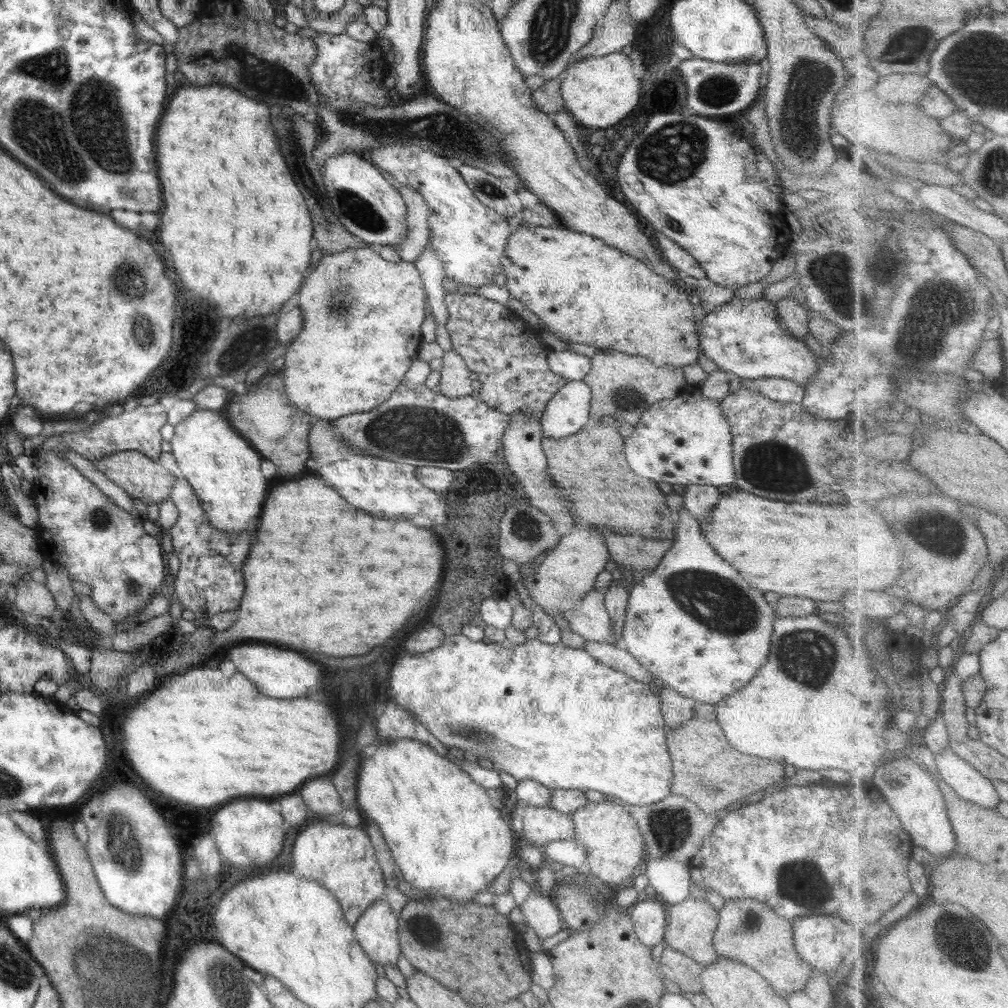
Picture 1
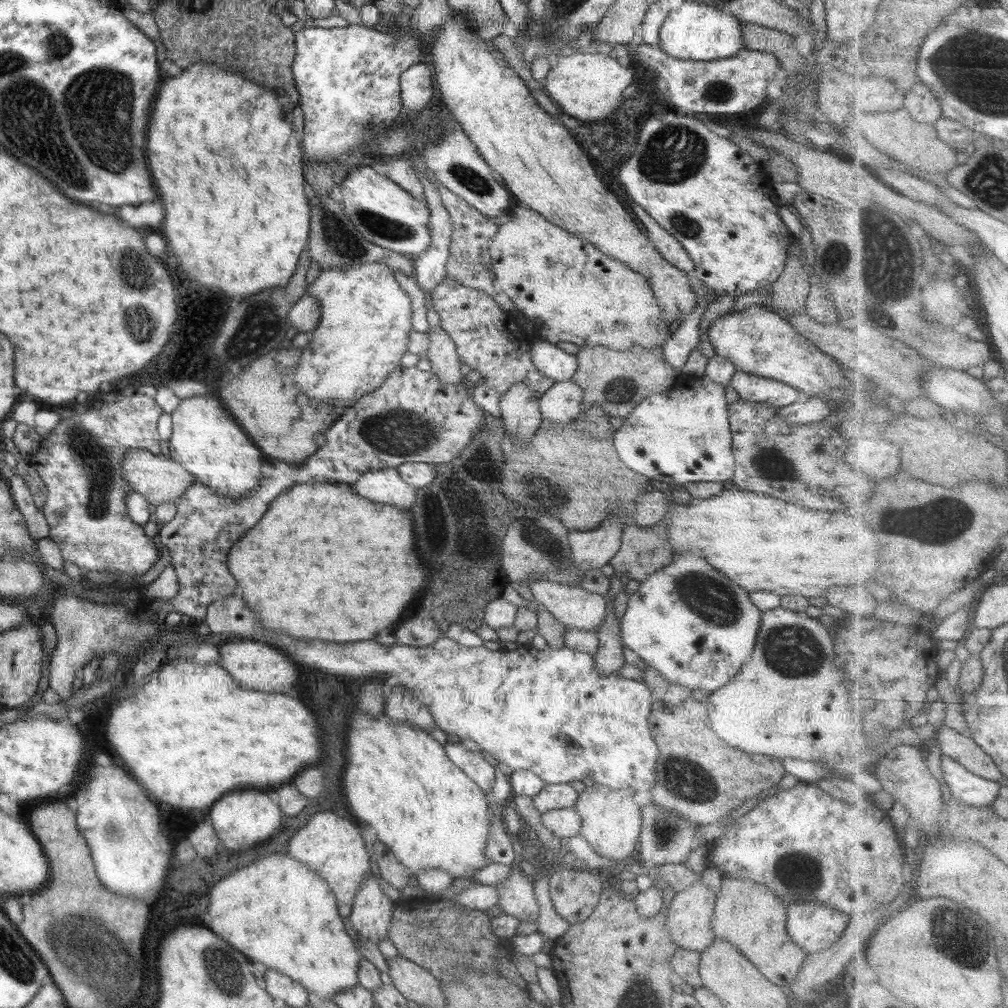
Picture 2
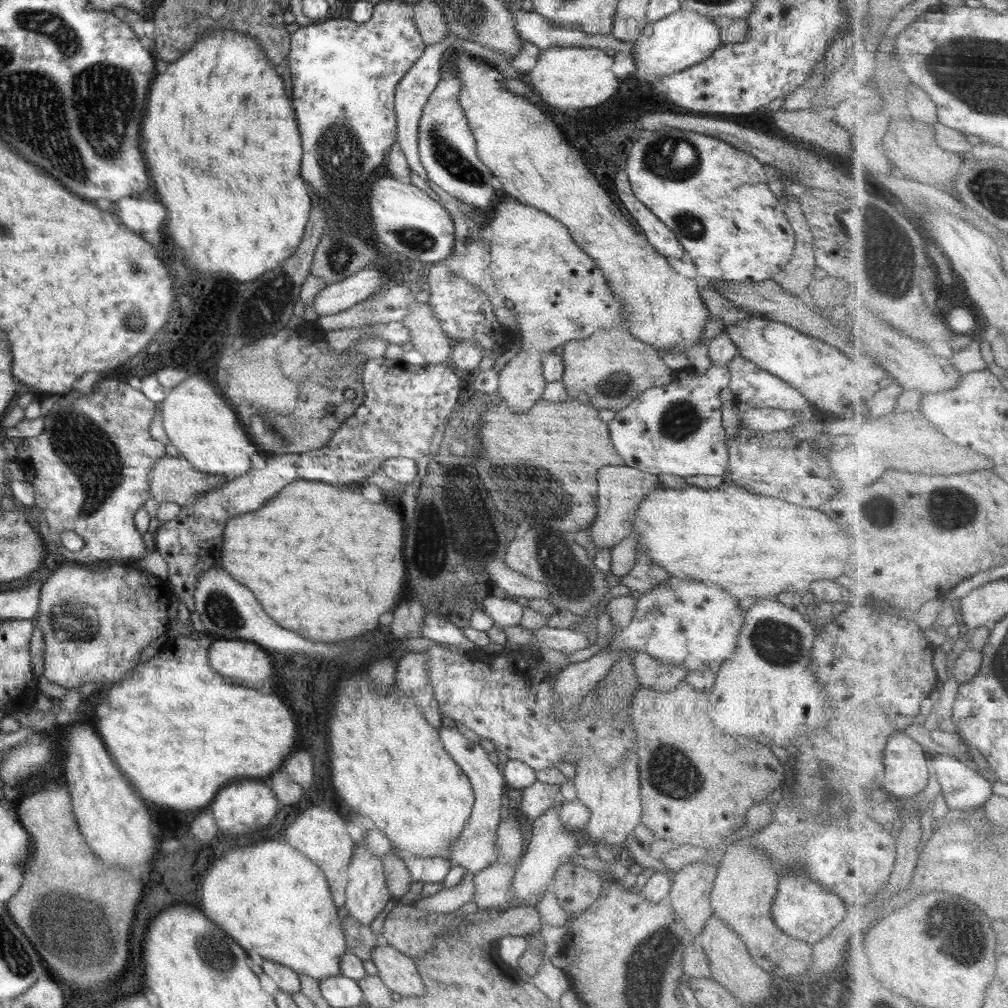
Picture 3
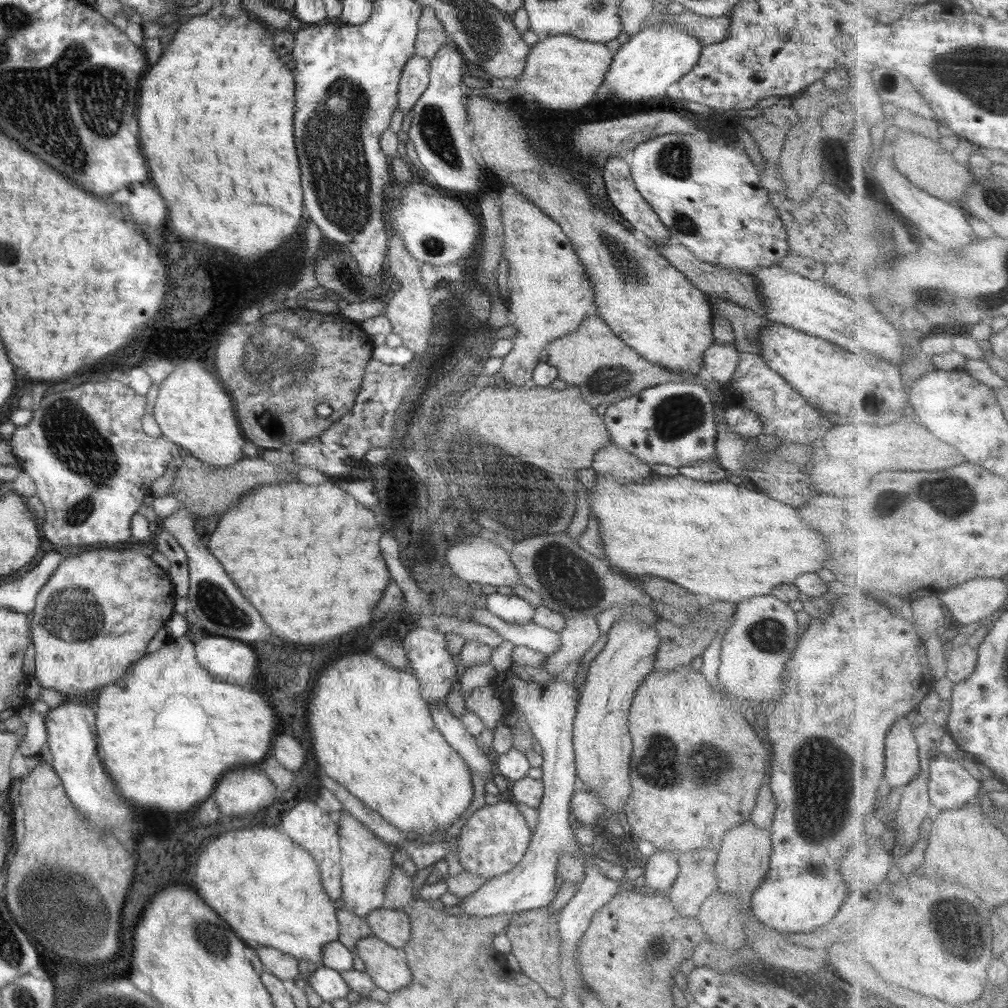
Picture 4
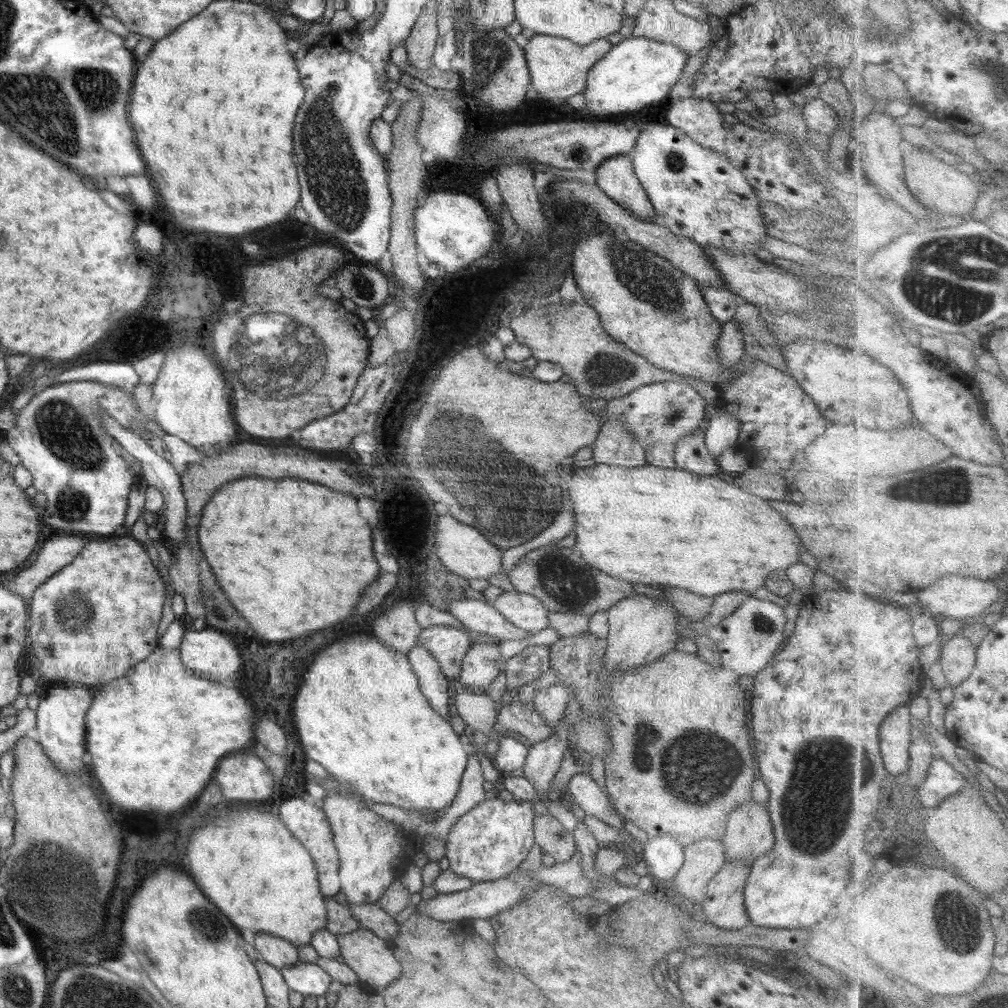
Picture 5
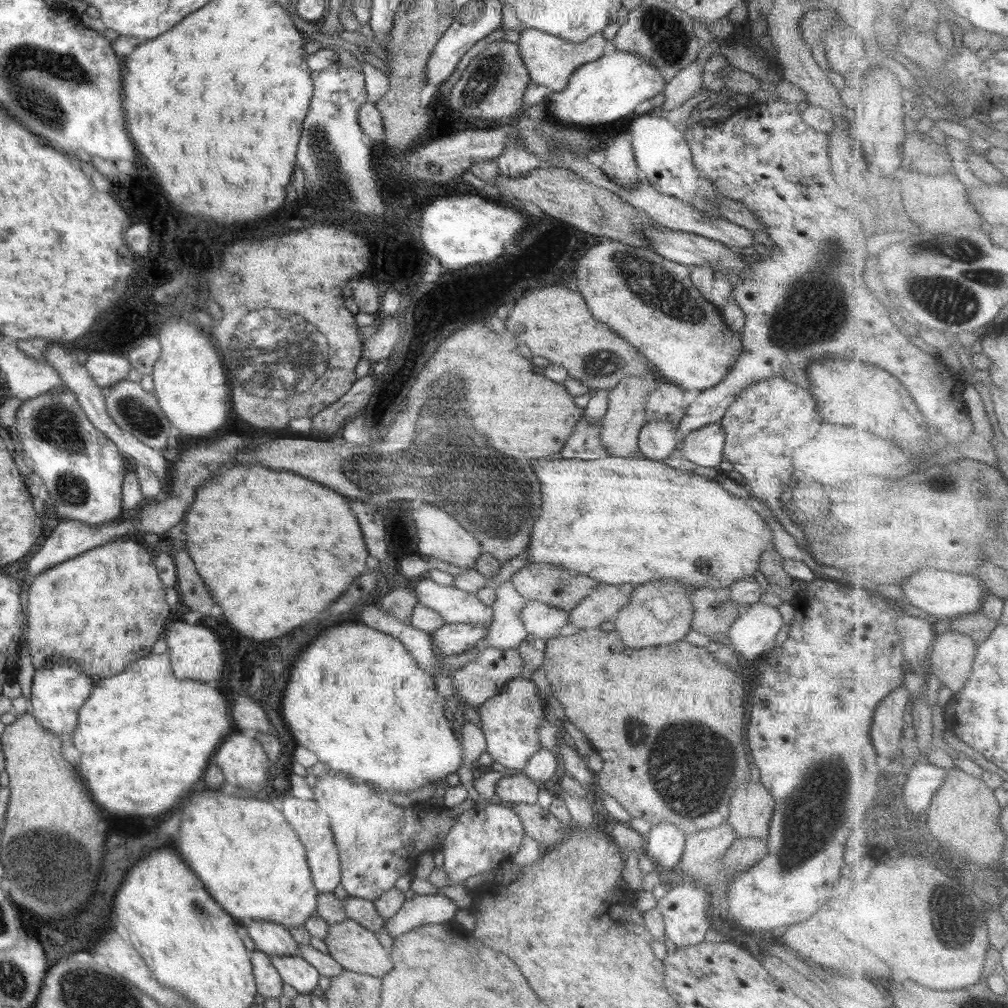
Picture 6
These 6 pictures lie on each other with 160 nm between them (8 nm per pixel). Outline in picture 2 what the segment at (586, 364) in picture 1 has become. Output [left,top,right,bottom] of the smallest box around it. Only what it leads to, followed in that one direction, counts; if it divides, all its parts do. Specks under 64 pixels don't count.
[530,340,578,382]

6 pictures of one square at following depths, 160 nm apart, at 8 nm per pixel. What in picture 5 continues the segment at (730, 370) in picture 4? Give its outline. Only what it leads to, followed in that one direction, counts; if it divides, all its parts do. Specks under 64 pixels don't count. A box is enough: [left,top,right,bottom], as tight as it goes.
[715,318,746,371]

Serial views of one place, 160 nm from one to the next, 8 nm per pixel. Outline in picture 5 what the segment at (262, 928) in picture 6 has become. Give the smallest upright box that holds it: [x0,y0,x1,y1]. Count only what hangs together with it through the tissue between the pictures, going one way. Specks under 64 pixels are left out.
[250,933,299,970]

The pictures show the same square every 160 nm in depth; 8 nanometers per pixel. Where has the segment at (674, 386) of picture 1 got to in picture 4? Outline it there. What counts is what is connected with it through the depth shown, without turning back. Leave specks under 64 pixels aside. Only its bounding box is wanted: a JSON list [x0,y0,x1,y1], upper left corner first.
[545,316,683,407]

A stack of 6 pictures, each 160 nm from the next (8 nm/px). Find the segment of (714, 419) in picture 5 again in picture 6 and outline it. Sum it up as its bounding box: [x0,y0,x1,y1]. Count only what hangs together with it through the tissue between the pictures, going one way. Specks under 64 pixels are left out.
[677,423,725,468]

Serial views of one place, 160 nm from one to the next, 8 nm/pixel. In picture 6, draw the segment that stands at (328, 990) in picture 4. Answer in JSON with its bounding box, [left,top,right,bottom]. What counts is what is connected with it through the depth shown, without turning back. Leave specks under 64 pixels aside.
[269,956,320,994]

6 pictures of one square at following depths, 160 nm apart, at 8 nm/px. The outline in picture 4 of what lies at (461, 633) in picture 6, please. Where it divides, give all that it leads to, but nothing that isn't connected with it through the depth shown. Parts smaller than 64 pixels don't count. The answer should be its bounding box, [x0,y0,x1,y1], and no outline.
[403,626,458,704]

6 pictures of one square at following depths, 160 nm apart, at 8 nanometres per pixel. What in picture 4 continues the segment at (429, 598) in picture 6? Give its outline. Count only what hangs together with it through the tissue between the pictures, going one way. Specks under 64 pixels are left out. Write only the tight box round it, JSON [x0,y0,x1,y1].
[473,606,562,656]

